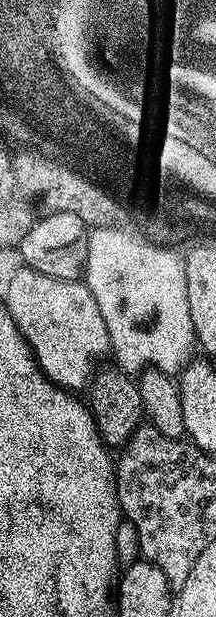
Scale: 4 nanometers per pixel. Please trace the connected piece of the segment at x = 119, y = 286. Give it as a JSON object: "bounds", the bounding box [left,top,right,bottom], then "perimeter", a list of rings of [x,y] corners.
{"bounds":[84,228,195,374],"perimeter":[[[96,228],[89,233],[87,242],[87,260],[84,271],[84,283],[90,289],[92,298],[96,298],[96,306],[100,306],[100,315],[104,317],[104,326],[108,326],[108,338],[110,339],[110,352],[114,356],[113,363],[121,371],[127,374],[141,373],[143,368],[159,368],[162,372],[171,374],[181,373],[191,359],[190,347],[195,347],[194,327],[192,326],[192,314],[188,310],[188,282],[186,281],[186,264],[175,261],[170,253],[161,252],[158,248],[149,248],[146,245],[135,245],[129,241],[121,229]]]}

